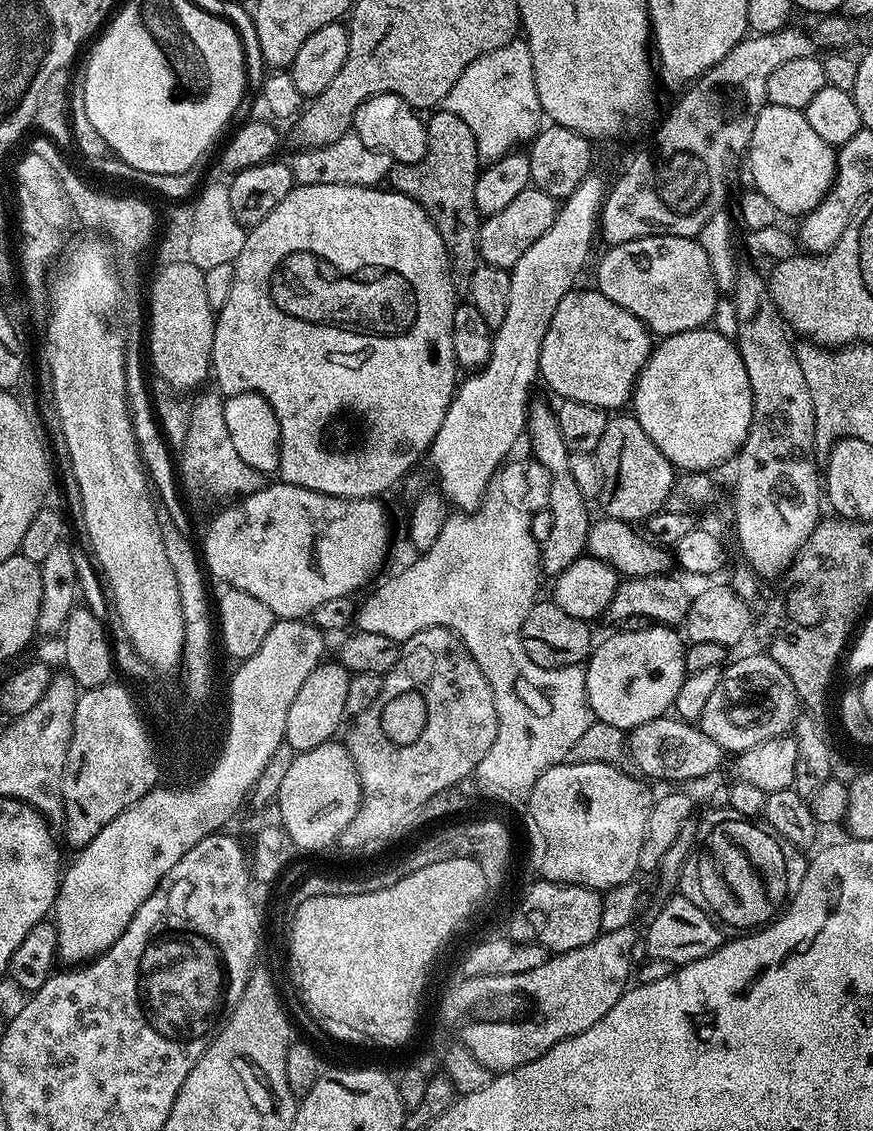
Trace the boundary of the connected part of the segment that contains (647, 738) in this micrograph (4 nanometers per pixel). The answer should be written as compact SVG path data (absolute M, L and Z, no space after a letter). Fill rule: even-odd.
M660 716L629 731L626 747L637 768L652 778L692 780L712 773L722 762L724 751L697 725L676 716Z

